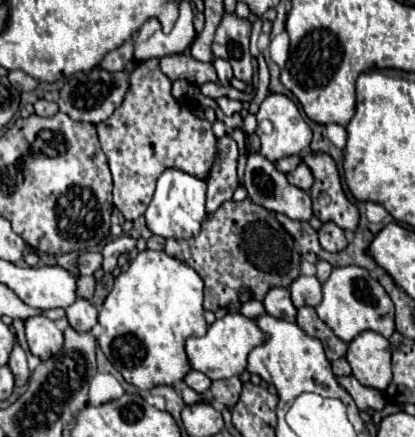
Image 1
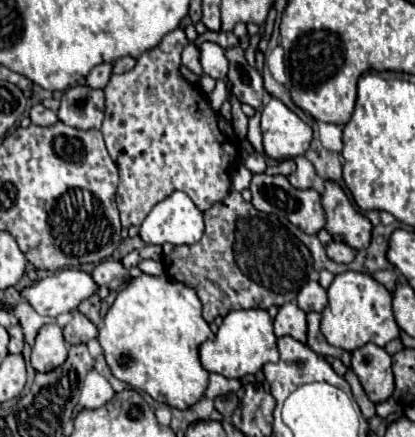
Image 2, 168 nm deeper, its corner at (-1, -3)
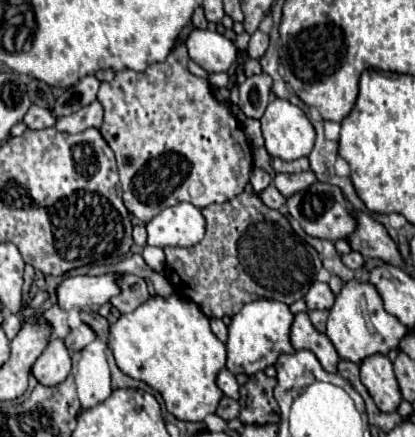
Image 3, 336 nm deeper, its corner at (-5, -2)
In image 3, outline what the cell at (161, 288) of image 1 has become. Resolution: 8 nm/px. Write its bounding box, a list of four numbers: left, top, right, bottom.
[108,293,226,421]

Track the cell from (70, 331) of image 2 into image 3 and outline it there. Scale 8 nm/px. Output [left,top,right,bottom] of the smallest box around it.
[64,323,96,351]

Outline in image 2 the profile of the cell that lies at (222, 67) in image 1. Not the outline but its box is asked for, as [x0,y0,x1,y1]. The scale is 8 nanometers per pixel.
[198,42,228,80]

